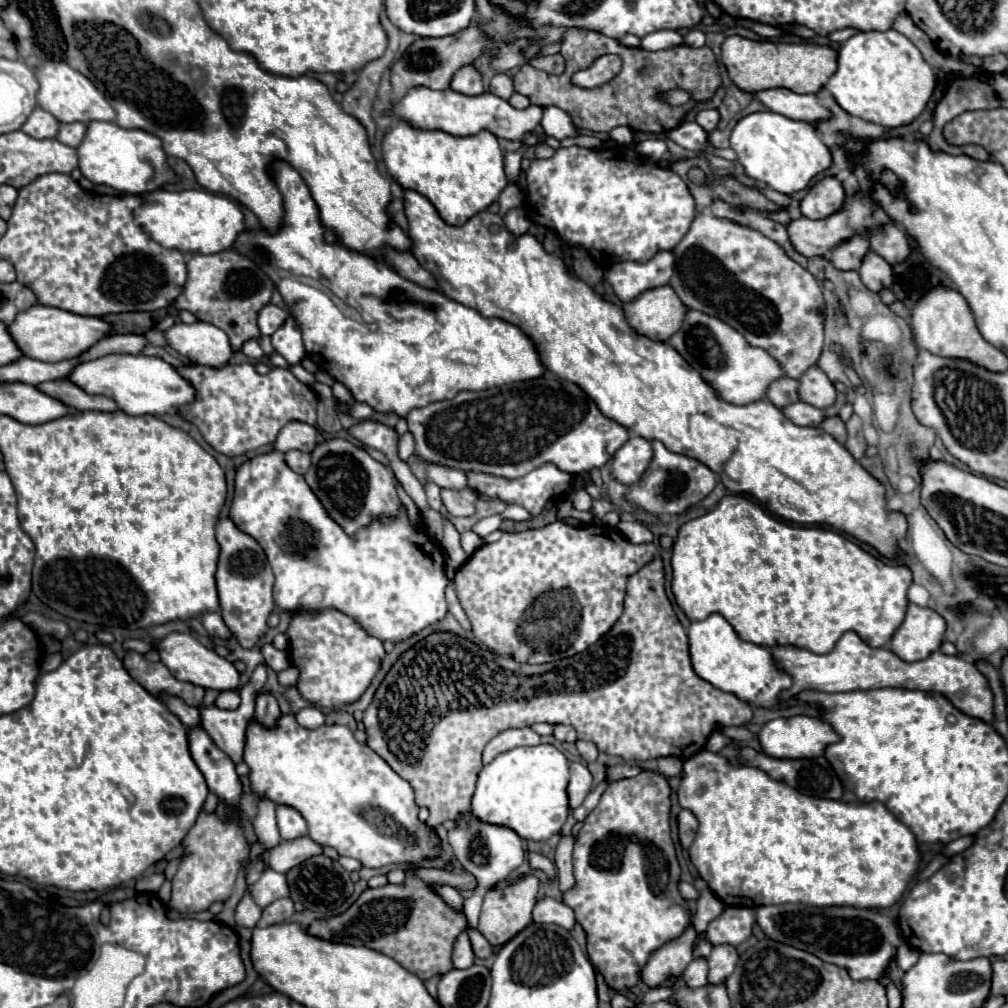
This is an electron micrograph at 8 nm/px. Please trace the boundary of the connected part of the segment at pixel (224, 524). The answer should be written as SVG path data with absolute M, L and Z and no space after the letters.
M222 519L216 525L216 539L220 543L216 583L218 583L222 619L226 621L232 635L240 641L242 647L254 647L258 639L268 631L266 619L274 611L274 601L272 601L274 575L270 563L258 541L248 533L240 531L230 519Z

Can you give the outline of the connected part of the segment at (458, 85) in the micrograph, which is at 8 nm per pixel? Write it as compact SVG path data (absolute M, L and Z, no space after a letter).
M468 65L468 67L462 67L450 87L462 95L482 95L484 93L484 83L482 83L482 75L476 71L476 67Z

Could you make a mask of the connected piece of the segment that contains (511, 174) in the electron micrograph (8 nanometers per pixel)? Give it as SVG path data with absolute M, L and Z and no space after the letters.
M519 152L507 153L505 155L505 173L509 183L517 182L521 172L521 159L522 156Z

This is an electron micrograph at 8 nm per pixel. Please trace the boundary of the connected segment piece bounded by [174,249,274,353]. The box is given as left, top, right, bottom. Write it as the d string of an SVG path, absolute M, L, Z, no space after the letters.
M232 249L212 255L194 253L188 257L186 267L188 277L182 287L182 295L178 295L174 301L176 309L186 309L200 321L212 321L212 325L220 327L228 335L234 353L240 351L246 341L260 337L260 329L256 325L258 311L270 303L274 291L274 283L270 277L266 277L266 273Z

